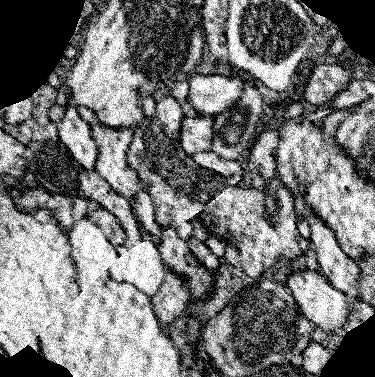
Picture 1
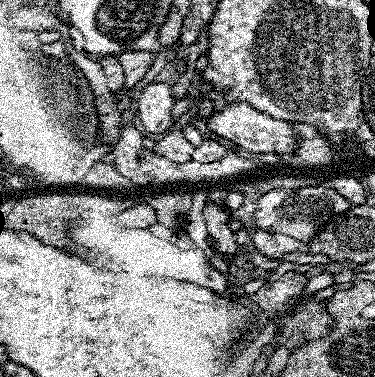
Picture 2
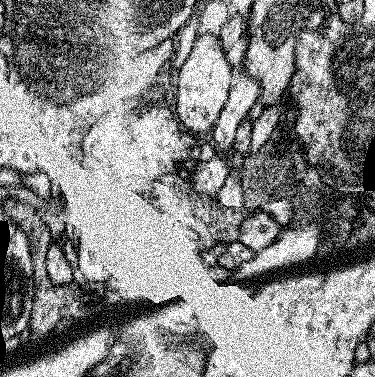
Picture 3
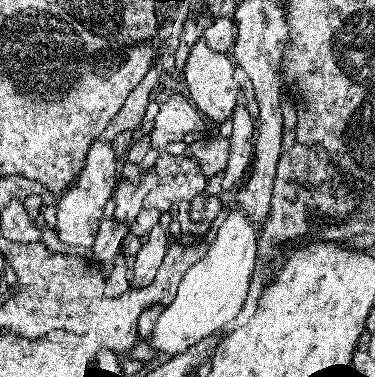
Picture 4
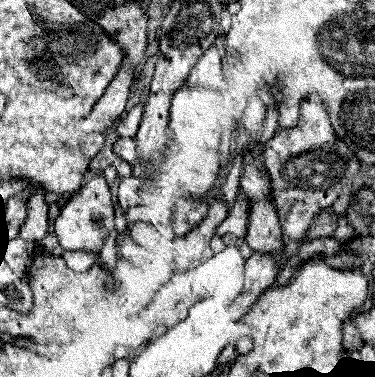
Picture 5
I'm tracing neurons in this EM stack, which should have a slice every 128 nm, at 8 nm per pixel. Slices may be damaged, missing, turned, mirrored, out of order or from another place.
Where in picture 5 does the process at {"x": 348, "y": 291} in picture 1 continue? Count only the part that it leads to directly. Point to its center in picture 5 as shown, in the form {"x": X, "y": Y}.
{"x": 86, "y": 222}

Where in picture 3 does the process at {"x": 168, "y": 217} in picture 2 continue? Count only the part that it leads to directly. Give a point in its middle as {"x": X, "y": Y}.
{"x": 209, "y": 216}

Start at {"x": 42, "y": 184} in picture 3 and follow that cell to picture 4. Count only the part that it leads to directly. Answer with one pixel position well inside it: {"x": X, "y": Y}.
{"x": 10, "y": 192}

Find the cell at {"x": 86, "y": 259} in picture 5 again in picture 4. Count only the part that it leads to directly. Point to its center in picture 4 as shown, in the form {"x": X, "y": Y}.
{"x": 110, "y": 242}

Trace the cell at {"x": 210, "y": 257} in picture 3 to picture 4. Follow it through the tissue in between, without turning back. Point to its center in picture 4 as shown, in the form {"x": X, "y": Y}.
{"x": 214, "y": 188}

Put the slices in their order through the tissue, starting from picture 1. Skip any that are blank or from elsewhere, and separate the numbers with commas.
1, 2, 3, 4, 5

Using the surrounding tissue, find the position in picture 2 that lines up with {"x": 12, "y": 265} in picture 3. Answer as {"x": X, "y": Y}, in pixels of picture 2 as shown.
{"x": 137, "y": 7}

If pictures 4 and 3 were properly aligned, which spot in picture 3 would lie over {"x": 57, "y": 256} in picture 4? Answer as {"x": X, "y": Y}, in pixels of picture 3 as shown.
{"x": 71, "y": 290}

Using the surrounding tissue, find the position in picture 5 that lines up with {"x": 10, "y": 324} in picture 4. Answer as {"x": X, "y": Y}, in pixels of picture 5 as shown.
{"x": 21, "y": 327}

